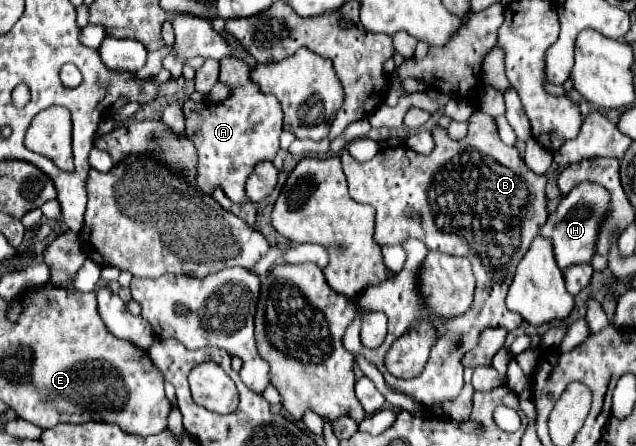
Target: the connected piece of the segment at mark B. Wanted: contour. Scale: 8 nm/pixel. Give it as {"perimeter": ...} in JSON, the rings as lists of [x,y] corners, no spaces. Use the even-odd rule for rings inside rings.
{"perimeter":[[[478,111],[478,115],[472,115],[468,135],[460,141],[450,139],[446,129],[434,125],[434,151],[428,157],[418,157],[414,153],[410,153],[410,157],[402,157],[402,145],[382,149],[366,163],[356,161],[346,149],[340,155],[350,197],[376,209],[374,239],[378,245],[398,245],[408,239],[402,243],[402,249],[406,251],[404,267],[386,281],[368,285],[358,293],[358,309],[380,311],[388,317],[386,341],[376,349],[364,347],[360,341],[362,315],[358,315],[344,333],[344,347],[350,353],[360,353],[370,363],[374,363],[390,389],[410,395],[424,407],[432,407],[434,403],[452,401],[458,397],[460,389],[464,387],[464,367],[460,363],[460,357],[464,357],[464,353],[476,345],[478,333],[482,329],[504,327],[508,331],[514,331],[522,323],[522,317],[518,317],[518,313],[506,309],[504,297],[514,277],[516,265],[548,217],[544,193],[546,179],[542,175],[534,175],[526,167],[516,147],[502,143],[494,125],[496,123],[490,115]],[[426,247],[432,251],[470,259],[478,287],[472,307],[462,317],[454,317],[450,321],[436,319],[436,315],[426,309],[423,299],[420,299],[418,291],[414,289],[418,265],[422,265],[422,257],[428,253]],[[423,319],[436,325],[442,337],[438,345],[434,345],[430,359],[418,377],[410,380],[396,378],[387,372],[384,355],[394,339],[398,339],[402,333],[406,333],[406,329],[411,329]]]}

